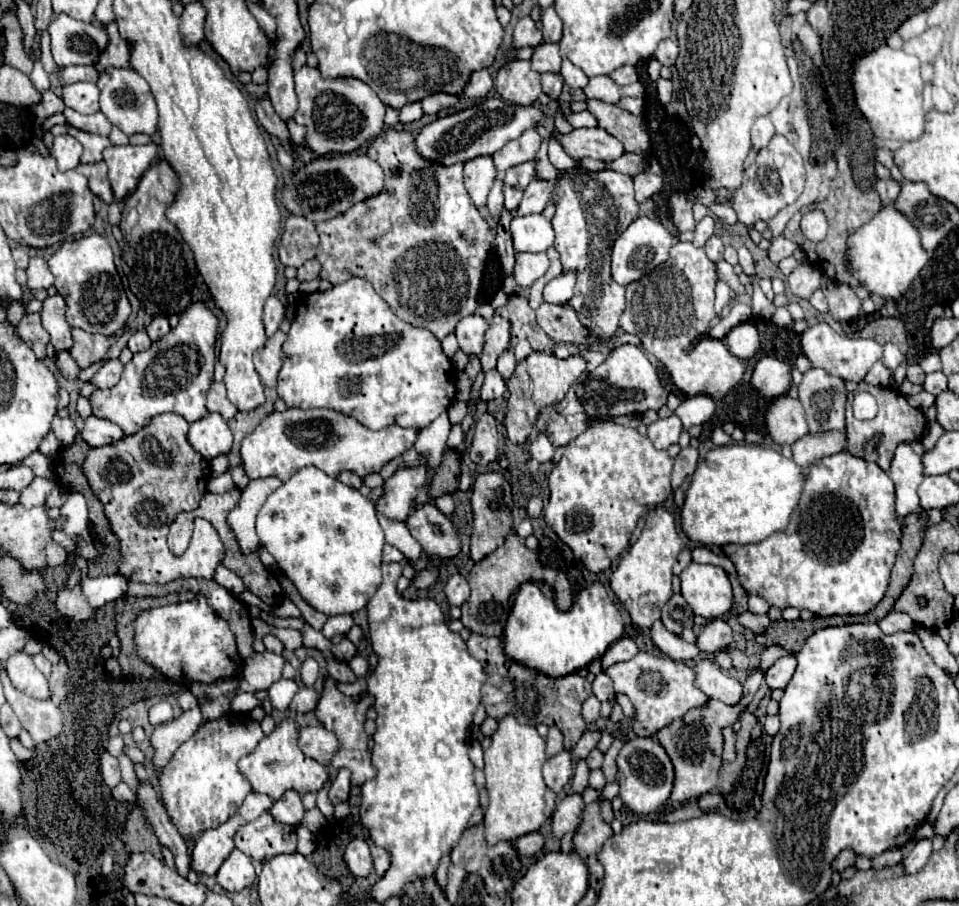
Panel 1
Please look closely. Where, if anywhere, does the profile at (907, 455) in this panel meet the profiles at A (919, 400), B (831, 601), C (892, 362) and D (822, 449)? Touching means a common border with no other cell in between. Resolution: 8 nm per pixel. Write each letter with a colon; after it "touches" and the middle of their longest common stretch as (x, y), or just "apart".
A: apart
B: touches (894, 496)
C: apart
D: apart

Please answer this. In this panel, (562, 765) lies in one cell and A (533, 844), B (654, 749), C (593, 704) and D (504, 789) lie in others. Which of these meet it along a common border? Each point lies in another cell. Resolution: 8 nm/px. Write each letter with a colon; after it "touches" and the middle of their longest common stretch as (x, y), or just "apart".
A: apart
B: apart
C: apart
D: touches (542, 773)

